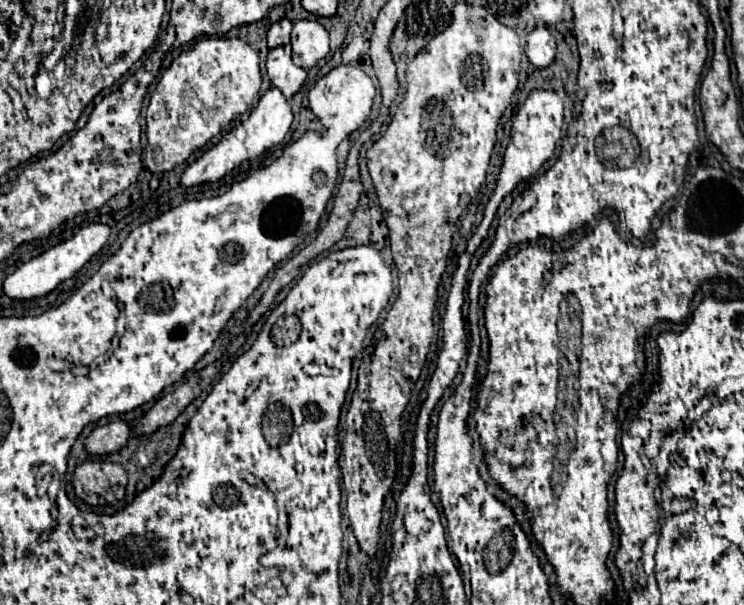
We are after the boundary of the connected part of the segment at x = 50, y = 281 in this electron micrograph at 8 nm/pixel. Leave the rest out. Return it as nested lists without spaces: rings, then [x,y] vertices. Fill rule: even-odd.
[[[94,223],[94,225],[88,225],[88,227],[80,229],[72,239],[50,247],[46,253],[34,257],[32,261],[28,261],[22,267],[18,267],[12,275],[8,275],[4,279],[4,293],[10,299],[36,299],[36,297],[48,295],[62,281],[66,281],[74,273],[78,273],[90,261],[90,257],[96,255],[106,245],[108,235],[110,235],[110,227],[102,225],[102,223]]]

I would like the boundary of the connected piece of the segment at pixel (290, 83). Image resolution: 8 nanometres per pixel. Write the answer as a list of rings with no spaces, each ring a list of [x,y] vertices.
[[[276,47],[268,53],[268,79],[290,101],[306,81],[306,71],[292,63],[290,47]]]

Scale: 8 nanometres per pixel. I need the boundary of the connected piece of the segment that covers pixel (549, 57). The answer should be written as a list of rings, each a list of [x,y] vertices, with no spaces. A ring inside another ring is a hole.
[[[536,27],[526,39],[526,55],[534,67],[548,67],[556,55],[556,39],[546,27]]]

